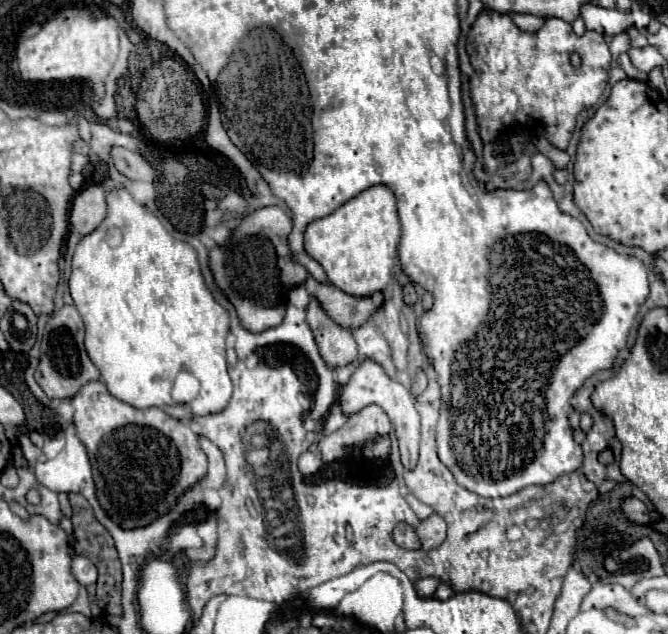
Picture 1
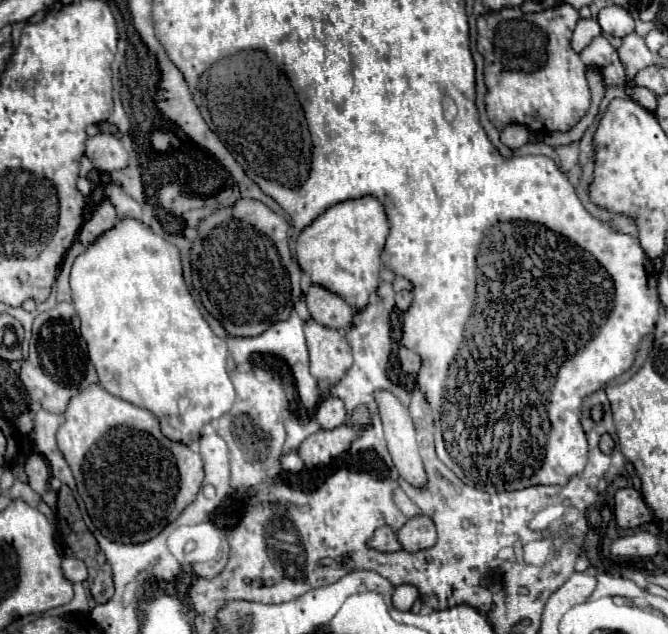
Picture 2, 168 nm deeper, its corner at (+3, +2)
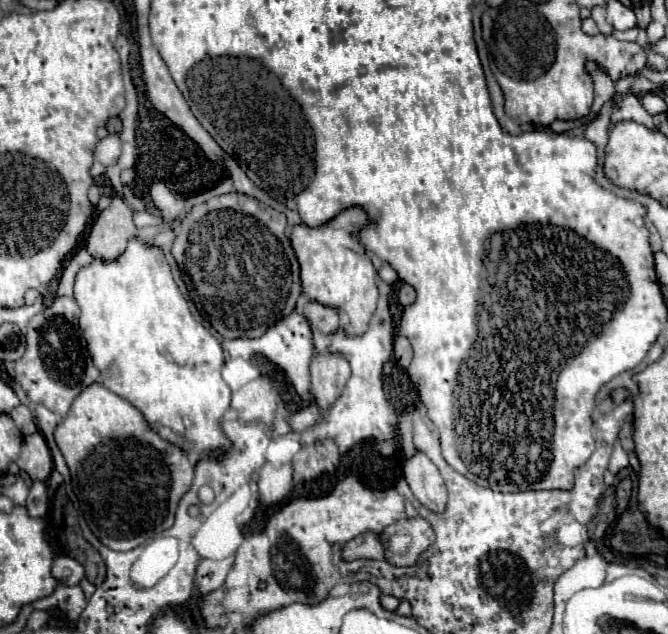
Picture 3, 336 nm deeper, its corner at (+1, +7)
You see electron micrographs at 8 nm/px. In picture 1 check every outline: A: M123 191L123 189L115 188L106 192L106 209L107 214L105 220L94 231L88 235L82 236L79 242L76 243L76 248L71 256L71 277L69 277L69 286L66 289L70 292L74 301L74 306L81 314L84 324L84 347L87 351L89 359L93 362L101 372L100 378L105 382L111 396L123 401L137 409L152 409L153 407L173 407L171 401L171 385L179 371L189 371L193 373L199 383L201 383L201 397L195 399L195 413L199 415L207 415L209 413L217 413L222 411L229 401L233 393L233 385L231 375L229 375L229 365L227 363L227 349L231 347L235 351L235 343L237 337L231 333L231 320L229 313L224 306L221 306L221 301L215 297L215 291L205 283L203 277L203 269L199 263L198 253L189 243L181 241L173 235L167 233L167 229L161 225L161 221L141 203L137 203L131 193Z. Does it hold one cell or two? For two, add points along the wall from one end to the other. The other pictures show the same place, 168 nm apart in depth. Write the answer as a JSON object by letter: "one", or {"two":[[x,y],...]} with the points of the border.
{"A":"one"}

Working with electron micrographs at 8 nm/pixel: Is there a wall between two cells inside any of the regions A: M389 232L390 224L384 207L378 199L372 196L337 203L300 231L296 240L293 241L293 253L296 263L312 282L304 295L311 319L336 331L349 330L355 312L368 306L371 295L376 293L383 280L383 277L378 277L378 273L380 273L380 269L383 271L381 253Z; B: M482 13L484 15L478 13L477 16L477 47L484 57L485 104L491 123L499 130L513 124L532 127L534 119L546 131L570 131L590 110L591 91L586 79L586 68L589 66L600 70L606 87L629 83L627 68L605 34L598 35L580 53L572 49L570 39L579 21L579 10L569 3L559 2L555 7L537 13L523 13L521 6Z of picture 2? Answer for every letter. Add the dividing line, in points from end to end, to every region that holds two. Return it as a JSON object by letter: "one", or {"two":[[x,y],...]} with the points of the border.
{"A":{"two":[[312,284],[319,284],[340,295],[356,310]]},"B":"one"}

